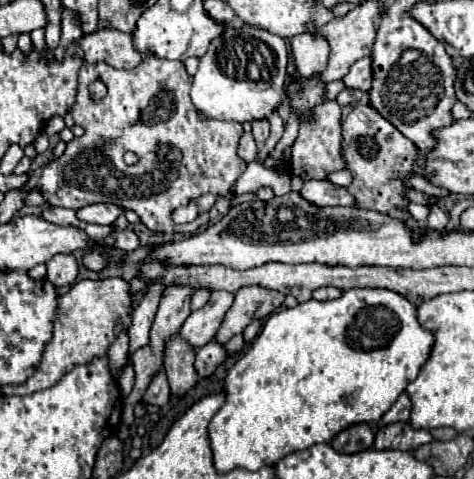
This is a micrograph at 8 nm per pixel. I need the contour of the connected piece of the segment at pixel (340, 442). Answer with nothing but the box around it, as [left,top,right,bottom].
[331,423,375,453]

